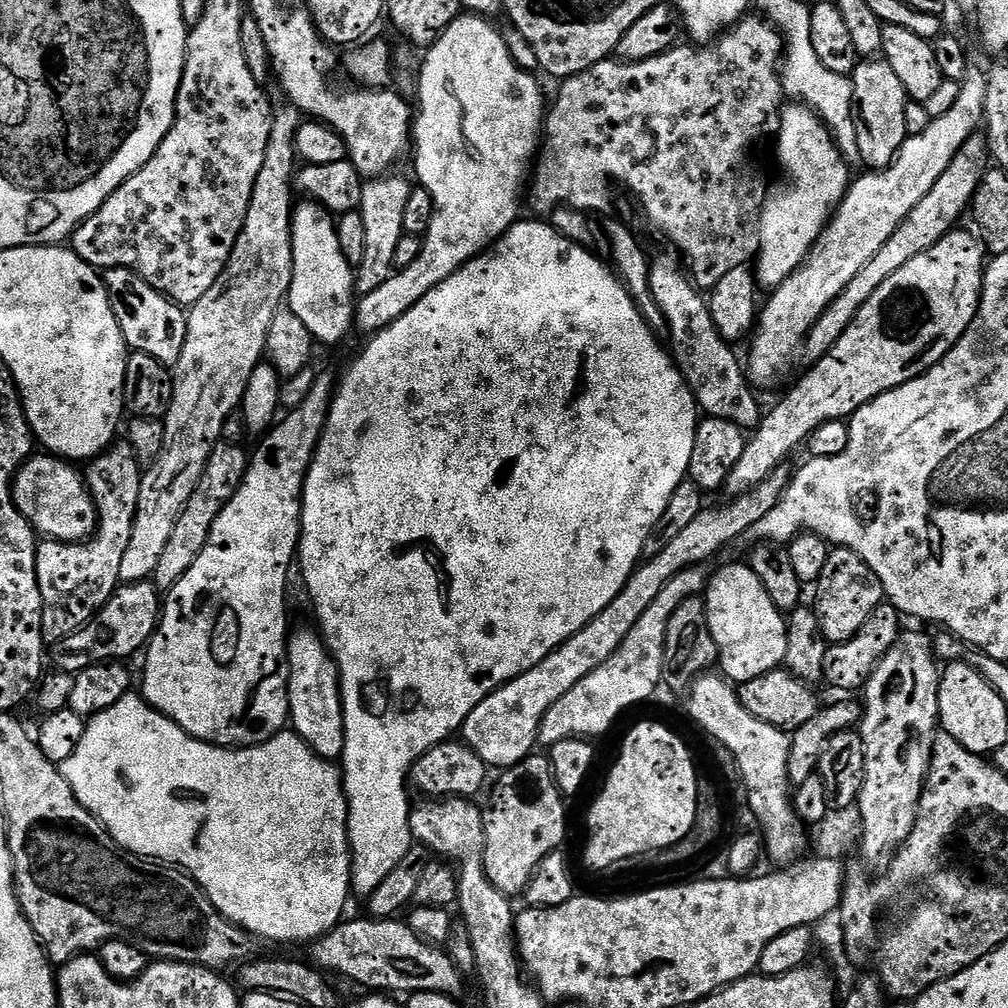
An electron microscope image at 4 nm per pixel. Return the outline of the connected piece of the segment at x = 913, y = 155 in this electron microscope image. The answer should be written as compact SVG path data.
M976 66L969 67L960 85L958 102L954 102L947 114L933 116L923 134L909 136L890 167L865 171L865 176L857 180L855 177L849 183L844 201L837 204L812 253L804 259L804 265L790 274L786 282L771 289L768 305L759 309L756 326L747 345L748 360L746 356L746 375L757 389L772 388L783 382L792 359L803 349L808 331L814 322L818 322L826 306L830 306L830 302L842 294L846 282L852 281L854 274L858 274L858 270L878 254L882 242L887 242L890 234L898 230L898 222L902 222L902 218L922 202L950 162L954 161L958 150L970 137L977 135L984 122L987 85L987 75L979 72Z

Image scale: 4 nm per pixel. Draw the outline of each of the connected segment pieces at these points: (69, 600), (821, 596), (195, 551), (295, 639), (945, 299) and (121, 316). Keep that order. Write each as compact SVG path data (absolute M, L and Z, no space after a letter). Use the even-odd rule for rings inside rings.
M126 442L113 443L111 448L87 461L86 483L88 493L96 503L96 530L94 535L79 542L66 540L41 539L36 546L36 577L44 603L42 614L42 634L45 645L51 646L66 638L71 632L77 632L83 624L87 624L101 608L107 604L121 583L120 571L122 558L126 554L126 546L130 546L130 534L134 534L134 518L138 510L138 494L140 493L140 477L142 465L134 450Z
M833 547L829 551L826 566L814 585L814 591L816 601L811 601L810 607L829 644L841 644L854 638L854 634L862 630L866 618L870 618L872 611L886 600L878 574L874 574L874 570L870 570L870 566L866 566L866 562L862 562L862 558L858 558L858 554L849 548Z
M221 442L210 454L210 458L206 462L206 470L202 474L194 494L190 494L190 498L170 534L170 539L166 542L166 551L162 553L162 558L158 562L158 570L154 570L151 574L151 583L155 584L161 593L168 593L178 582L182 582L182 574L186 574L186 570L190 570L190 566L194 566L198 554L202 554L218 514L222 514L226 502L230 502L230 498L234 498L238 486L244 481L245 474L248 473L250 456L247 451L244 453L244 450L241 445Z
M304 628L288 637L288 714L291 727L324 760L339 761L344 755L344 700L340 697L340 671L319 631Z
M953 230L918 258L910 258L902 270L890 274L878 290L870 297L870 302L858 310L858 318L846 326L846 334L838 338L821 360L815 361L812 368L772 409L765 411L760 424L748 436L746 450L742 450L742 458L738 458L738 466L730 470L730 478L726 478L723 491L729 497L740 496L758 486L776 468L785 463L784 459L803 445L819 424L827 424L830 420L847 421L859 408L866 406L874 398L918 378L933 368L951 348L962 338L962 334L976 317L980 305L980 295L984 285L986 267L986 249L971 231Z
M130 268L107 269L102 279L114 310L114 318L118 318L118 326L129 349L150 354L150 358L158 358L158 362L163 364L176 365L178 358L182 358L182 346L186 346L188 317L185 309L154 290L154 286L147 284Z

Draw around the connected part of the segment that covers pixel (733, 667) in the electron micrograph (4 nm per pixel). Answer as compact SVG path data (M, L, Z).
M747 563L728 564L716 573L711 573L706 584L706 607L708 610L708 629L714 642L720 648L718 668L733 685L739 686L750 682L750 678L758 678L770 670L781 667L786 658L786 634L788 625L785 613L779 612L770 602L770 594L766 594L766 586L758 582L758 574L750 570Z

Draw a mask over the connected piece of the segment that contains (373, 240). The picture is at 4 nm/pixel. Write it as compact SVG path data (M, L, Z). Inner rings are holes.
M385 174L369 179L362 190L358 211L363 224L366 225L366 251L362 262L354 268L354 288L360 294L378 290L382 282L391 278L398 242L406 234L402 226L402 218L406 215L406 202L410 202L413 185L408 184L406 177L396 175Z

